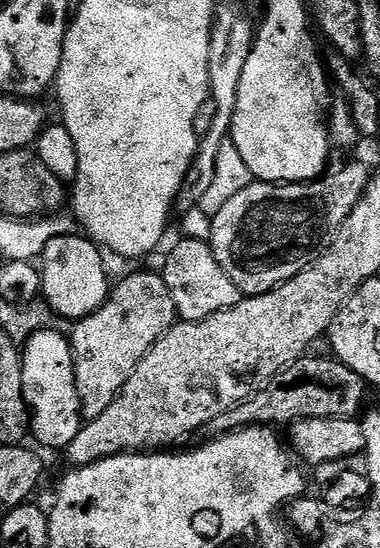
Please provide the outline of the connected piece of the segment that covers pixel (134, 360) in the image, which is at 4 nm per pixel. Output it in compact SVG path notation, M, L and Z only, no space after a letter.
M133 272L126 280L112 285L101 308L78 319L72 326L71 343L75 362L75 386L79 390L81 415L94 420L115 402L127 378L135 374L135 366L143 362L147 350L178 323L171 290L167 290L164 275L153 272Z

